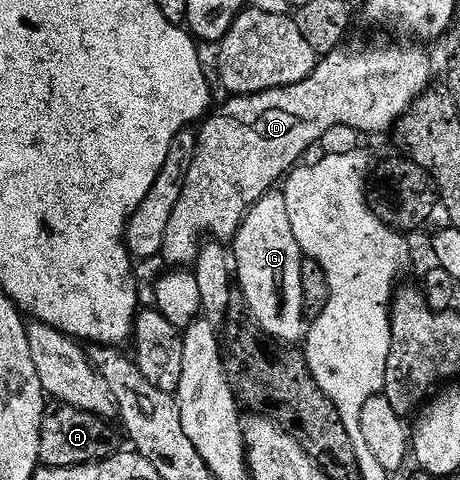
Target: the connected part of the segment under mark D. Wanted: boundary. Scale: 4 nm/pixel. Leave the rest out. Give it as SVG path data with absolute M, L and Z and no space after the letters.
M386 39L350 46L340 46L331 55L321 56L314 72L294 87L277 87L258 95L236 95L227 98L223 107L213 108L212 114L201 124L198 152L192 157L192 169L188 169L188 177L184 177L184 193L180 193L180 201L176 201L176 210L164 233L160 259L167 263L167 268L186 269L197 263L200 244L207 237L214 241L233 240L252 205L275 190L294 170L301 160L298 158L309 147L317 148L329 130L347 126L363 136L378 135L389 127L391 130L414 100L431 86L430 59L418 48L421 46L405 47Z

